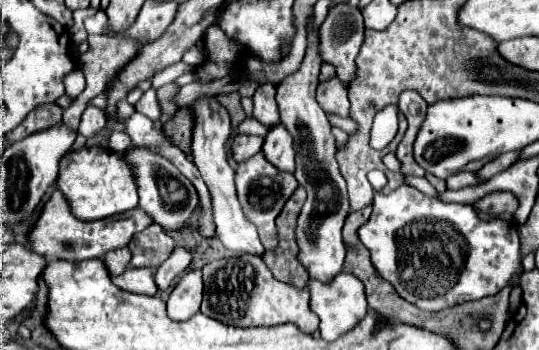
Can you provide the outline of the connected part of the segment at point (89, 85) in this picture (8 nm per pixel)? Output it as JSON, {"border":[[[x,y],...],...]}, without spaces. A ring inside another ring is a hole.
{"border":[[[90,35],[88,37],[88,43],[90,43],[90,51],[84,53],[80,57],[80,69],[84,71],[84,77],[86,77],[86,89],[80,93],[80,99],[76,99],[68,109],[64,109],[64,123],[70,127],[70,129],[78,129],[78,123],[80,123],[80,115],[82,111],[86,109],[88,101],[94,99],[96,95],[104,93],[106,85],[114,79],[116,75],[116,67],[122,67],[126,65],[126,61],[130,61],[132,53],[138,53],[140,49],[140,43],[132,39],[112,39],[112,37],[106,37],[106,35]]]}

